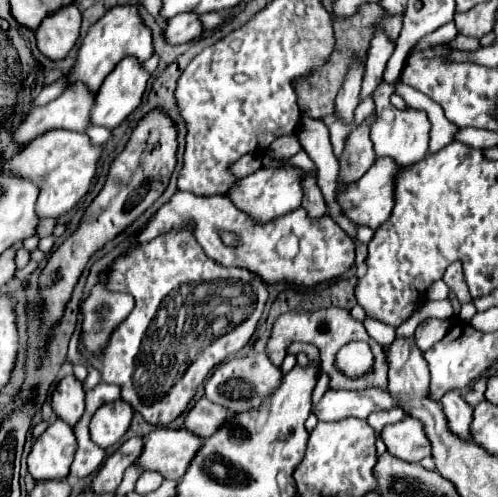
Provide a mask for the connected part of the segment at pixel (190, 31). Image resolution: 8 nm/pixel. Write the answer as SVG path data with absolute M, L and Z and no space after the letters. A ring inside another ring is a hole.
M181 13L163 25L163 37L169 45L189 43L201 35L201 23L193 13Z

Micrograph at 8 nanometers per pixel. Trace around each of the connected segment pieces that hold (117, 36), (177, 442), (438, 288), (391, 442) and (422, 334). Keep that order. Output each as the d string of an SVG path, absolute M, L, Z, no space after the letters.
M113 7L97 23L93 23L89 27L89 31L87 31L87 35L81 41L81 47L77 51L75 65L71 67L71 71L67 75L67 85L65 87L71 87L71 83L81 81L81 83L87 85L87 89L91 93L97 93L103 79L127 55L135 57L139 63L147 61L153 55L151 31L147 29L147 25L143 25L143 21L137 13L137 7Z
M155 429L143 441L143 451L135 465L143 471L159 471L165 479L179 481L197 447L201 447L201 439L189 435L185 429Z
M437 281L429 287L427 299L447 299L449 297L449 287L443 281Z
M407 417L395 425L387 425L381 431L387 451L403 461L419 463L423 457L431 455L431 441L425 437L423 423L415 417Z
M429 317L425 319L417 329L415 329L415 341L416 345L425 352L433 346L433 343L437 343L439 339L443 339L445 331L449 329L449 321L441 321L441 319L435 319L435 317Z

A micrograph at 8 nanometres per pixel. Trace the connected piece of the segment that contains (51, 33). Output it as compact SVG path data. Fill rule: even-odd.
M75 3L57 9L53 15L47 15L43 23L35 29L35 39L39 51L49 59L63 59L79 39L81 13Z

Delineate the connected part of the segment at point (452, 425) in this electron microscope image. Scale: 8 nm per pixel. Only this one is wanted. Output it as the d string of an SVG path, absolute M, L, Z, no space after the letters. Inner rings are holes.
M451 391L441 399L441 407L447 419L447 427L453 435L459 439L469 441L471 439L471 421L473 421L473 409L461 399L459 391Z

